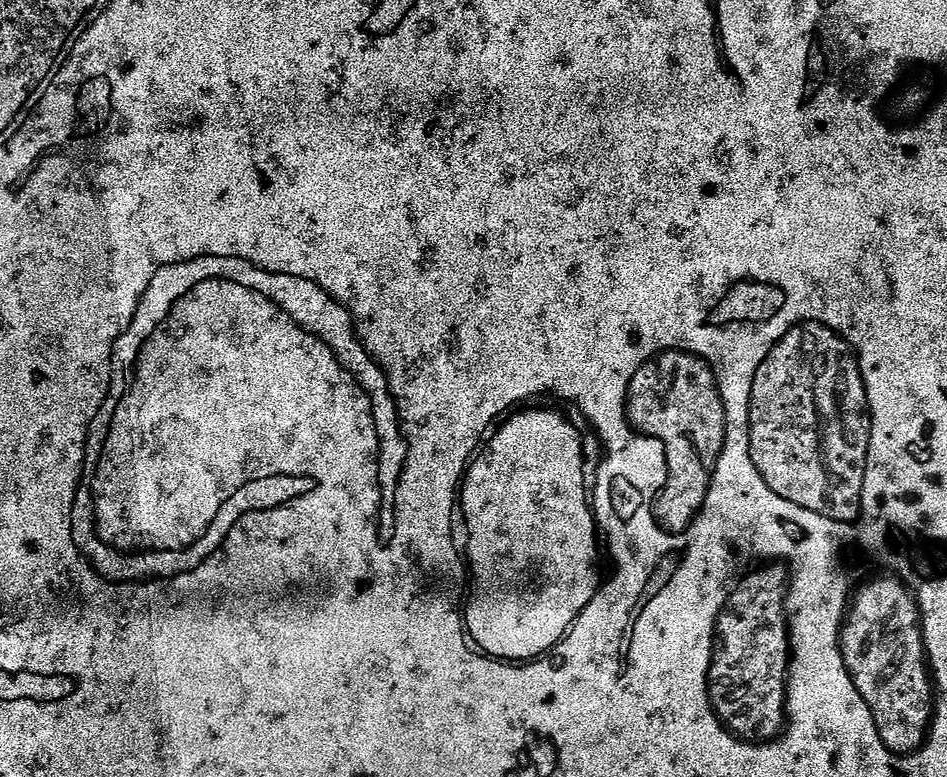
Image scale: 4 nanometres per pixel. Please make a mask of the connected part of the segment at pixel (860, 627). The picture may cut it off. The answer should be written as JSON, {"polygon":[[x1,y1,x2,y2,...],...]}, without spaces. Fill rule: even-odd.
{"polygon":[[878,580,868,584,856,598,852,608,850,624,844,632,844,660,839,660,838,668,846,670,854,677,854,686,859,703,866,709,867,715,876,723,878,738,886,738,888,744,894,748,910,748,920,738,920,728,926,718,926,682,920,664,904,664,904,650,906,650,906,632,908,626,914,622,914,610,904,600,902,588,896,586,892,580]]}

